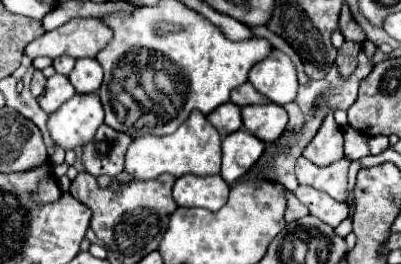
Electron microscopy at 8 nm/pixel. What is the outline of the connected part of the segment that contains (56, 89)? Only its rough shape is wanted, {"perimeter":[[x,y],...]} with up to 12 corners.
{"perimeter":[[52,75],[38,97],[46,113],[54,113],[74,95],[66,75]]}

